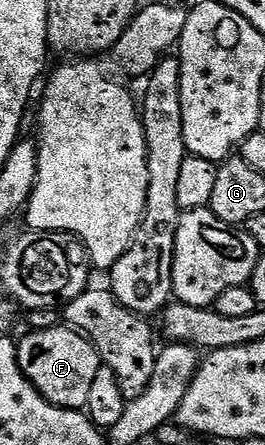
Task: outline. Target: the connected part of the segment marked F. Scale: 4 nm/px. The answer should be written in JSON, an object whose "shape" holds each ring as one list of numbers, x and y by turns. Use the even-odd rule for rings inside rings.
{"shape":[[44,328,41,332,32,332,16,349,18,366,27,380,36,387,38,394,59,408,84,410,88,407,90,386,94,386,94,377,102,366,95,346,84,337,84,333,75,328]]}

